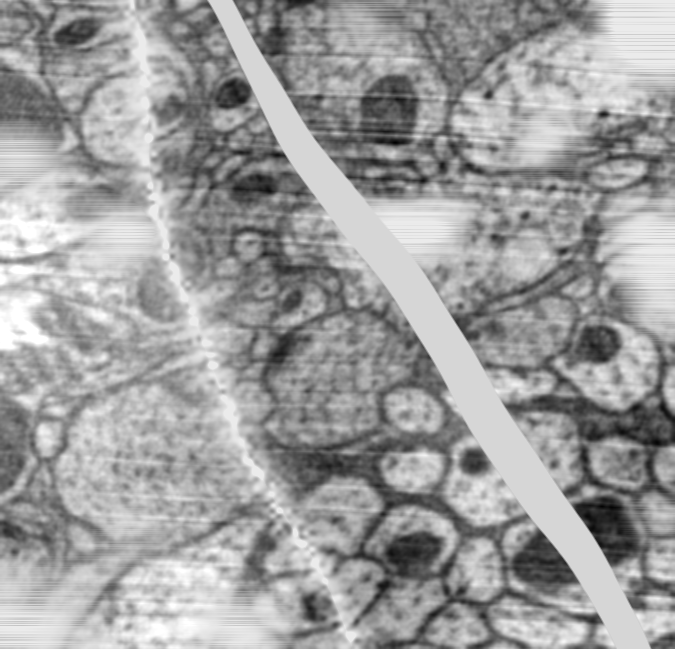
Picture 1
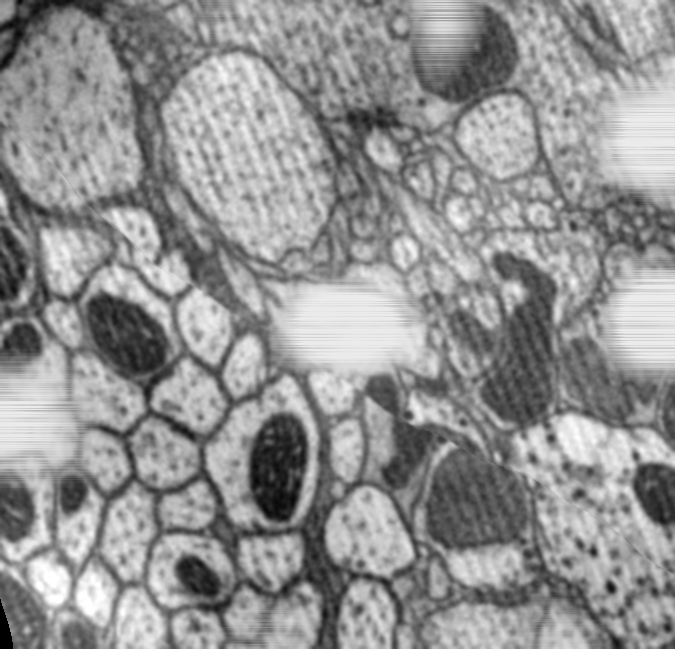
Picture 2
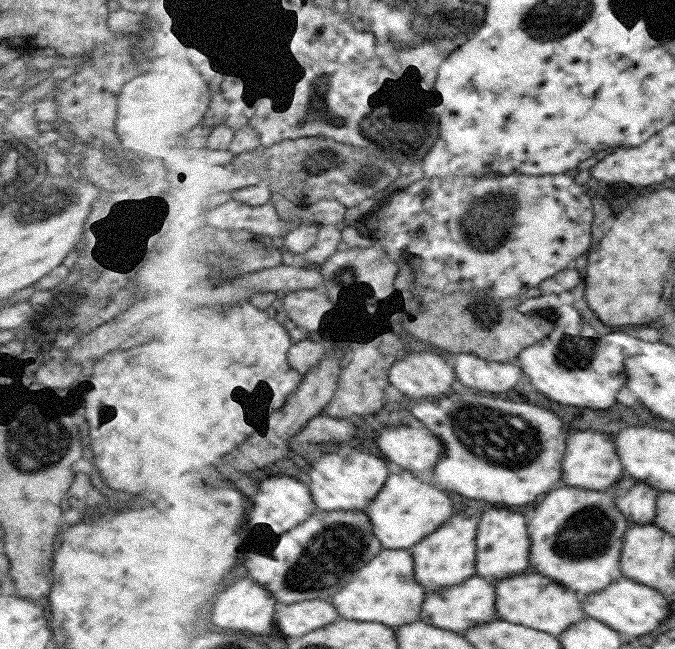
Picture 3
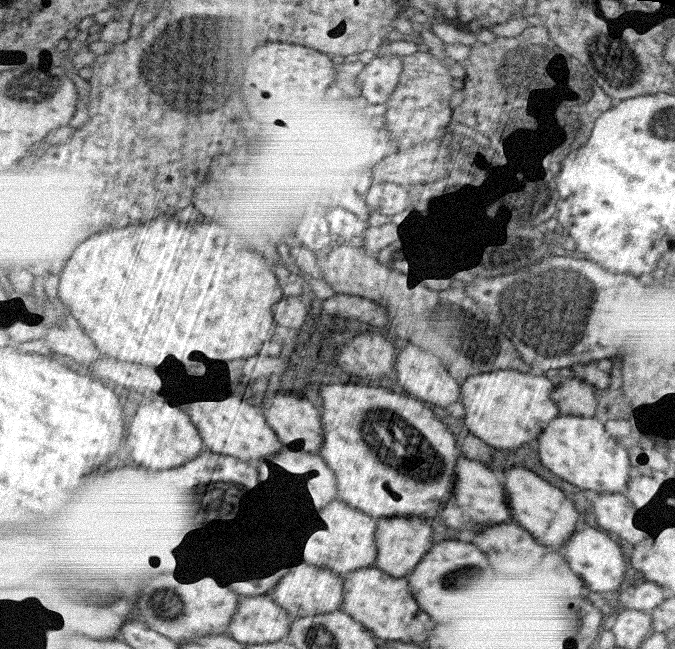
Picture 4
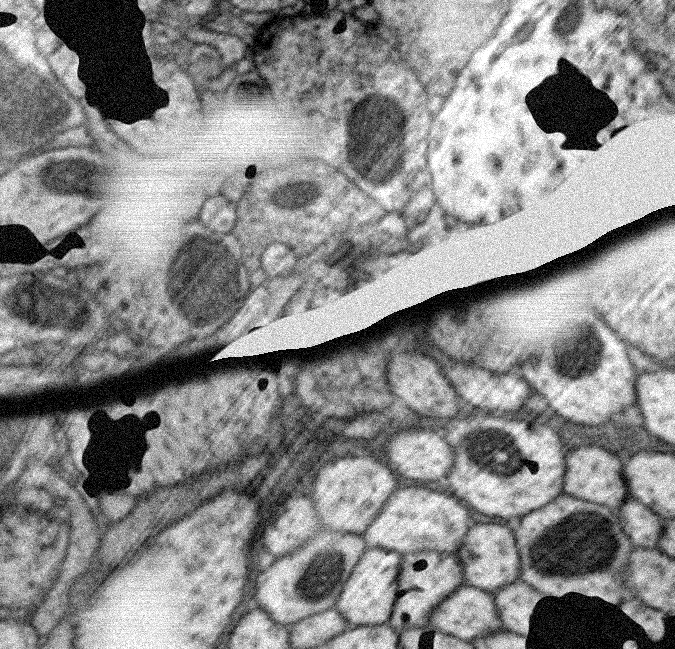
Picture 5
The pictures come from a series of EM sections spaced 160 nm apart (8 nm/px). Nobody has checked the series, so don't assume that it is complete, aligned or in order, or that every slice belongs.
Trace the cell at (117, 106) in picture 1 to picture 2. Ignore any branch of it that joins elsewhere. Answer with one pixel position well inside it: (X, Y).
(499, 137)

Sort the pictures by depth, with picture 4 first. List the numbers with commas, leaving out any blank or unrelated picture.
4, 2, 3, 5, 1

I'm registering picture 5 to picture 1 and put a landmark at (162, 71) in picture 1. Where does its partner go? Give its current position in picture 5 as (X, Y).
(177, 72)

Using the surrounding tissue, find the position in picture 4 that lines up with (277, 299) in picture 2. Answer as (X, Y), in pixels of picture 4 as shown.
(303, 355)

